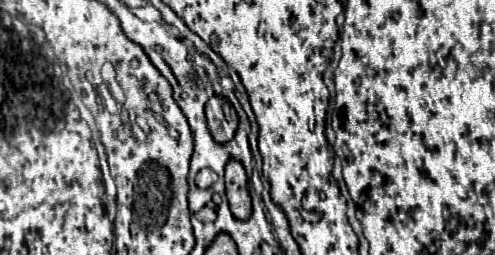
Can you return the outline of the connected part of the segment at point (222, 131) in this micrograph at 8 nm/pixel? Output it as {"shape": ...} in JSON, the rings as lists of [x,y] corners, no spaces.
{"shape":[[[213,95],[207,105],[205,105],[207,121],[209,121],[209,131],[217,143],[229,143],[237,131],[237,113],[233,105],[219,95]]]}

